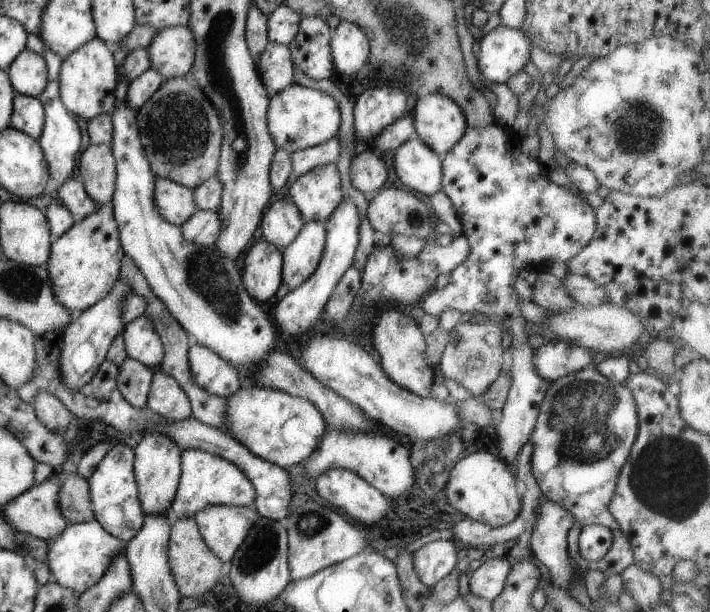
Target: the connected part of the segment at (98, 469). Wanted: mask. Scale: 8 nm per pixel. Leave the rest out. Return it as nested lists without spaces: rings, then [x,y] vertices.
[[[116,444],[112,448],[109,447],[87,479],[94,519],[107,534],[122,540],[125,544],[140,531],[144,521],[137,498],[138,492],[132,467],[133,459],[134,450],[126,445]]]

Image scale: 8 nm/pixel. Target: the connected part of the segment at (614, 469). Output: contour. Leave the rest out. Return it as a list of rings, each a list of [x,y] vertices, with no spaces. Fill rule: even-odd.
[[[593,367],[570,372],[553,382],[545,394],[536,416],[536,423],[530,434],[532,455],[529,457],[534,476],[540,491],[545,499],[549,499],[572,514],[574,526],[568,530],[566,536],[567,554],[573,566],[586,572],[586,570],[599,570],[607,578],[611,574],[620,572],[633,563],[630,544],[618,528],[618,522],[609,514],[608,504],[614,493],[616,480],[621,466],[630,451],[630,446],[637,432],[636,404],[631,392],[623,384],[613,383],[599,374]],[[599,524],[606,526],[611,534],[611,545],[606,554],[595,562],[587,561],[579,556],[577,551],[577,537],[581,526]]]

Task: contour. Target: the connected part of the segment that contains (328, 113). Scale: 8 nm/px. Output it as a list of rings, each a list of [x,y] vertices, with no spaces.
[[[291,82],[285,88],[269,95],[266,112],[267,130],[276,151],[293,154],[298,150],[325,142],[336,135],[339,126],[337,102],[327,94]]]

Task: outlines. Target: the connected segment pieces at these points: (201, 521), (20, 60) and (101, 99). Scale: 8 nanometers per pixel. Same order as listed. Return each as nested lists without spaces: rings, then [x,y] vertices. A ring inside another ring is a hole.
[[[209,505],[192,517],[206,547],[223,563],[230,560],[260,514],[254,505]]]
[[[23,49],[5,71],[15,93],[36,97],[45,88],[46,62],[42,56],[29,49]]]
[[[96,36],[70,52],[59,67],[59,90],[63,106],[76,118],[85,121],[110,113],[114,106],[114,90],[118,81],[118,66],[113,62],[112,47]]]

